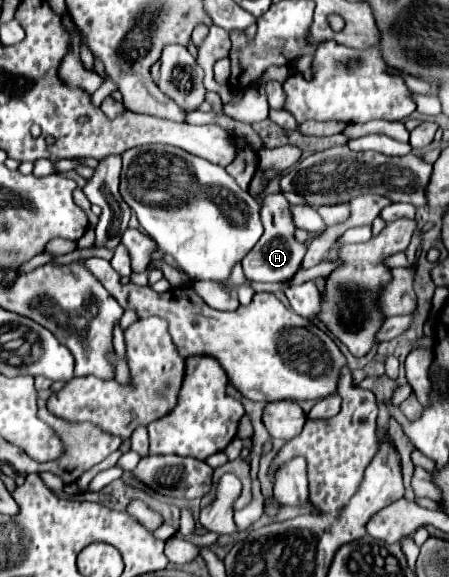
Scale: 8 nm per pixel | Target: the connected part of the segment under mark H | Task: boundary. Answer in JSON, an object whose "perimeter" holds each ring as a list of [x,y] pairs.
{"perimeter":[[[271,194],[265,198],[261,206],[261,222],[263,222],[263,236],[259,242],[249,250],[249,254],[243,258],[243,272],[247,280],[251,282],[283,282],[289,280],[301,266],[301,260],[305,256],[305,248],[301,242],[295,240],[295,224],[291,220],[289,202],[283,198],[283,194]]]}

